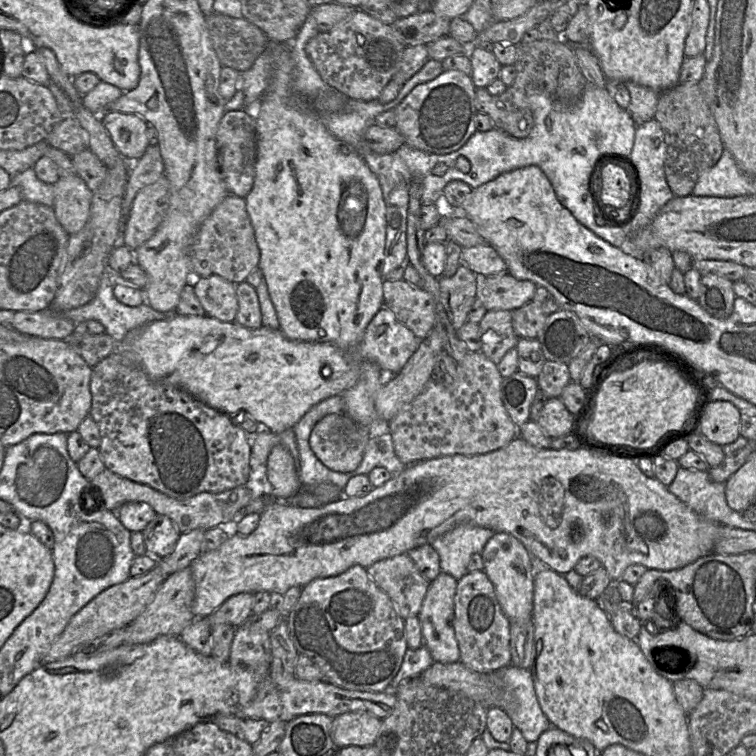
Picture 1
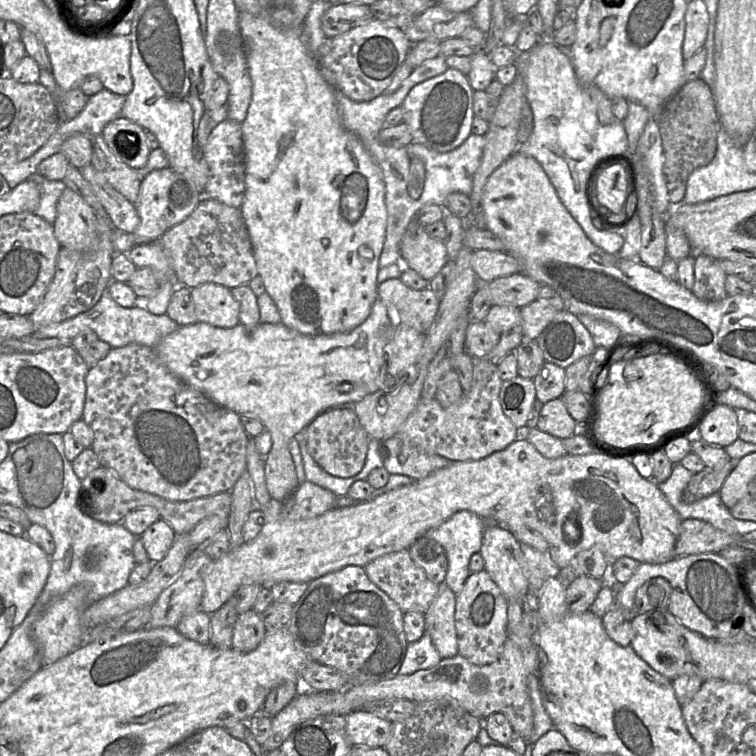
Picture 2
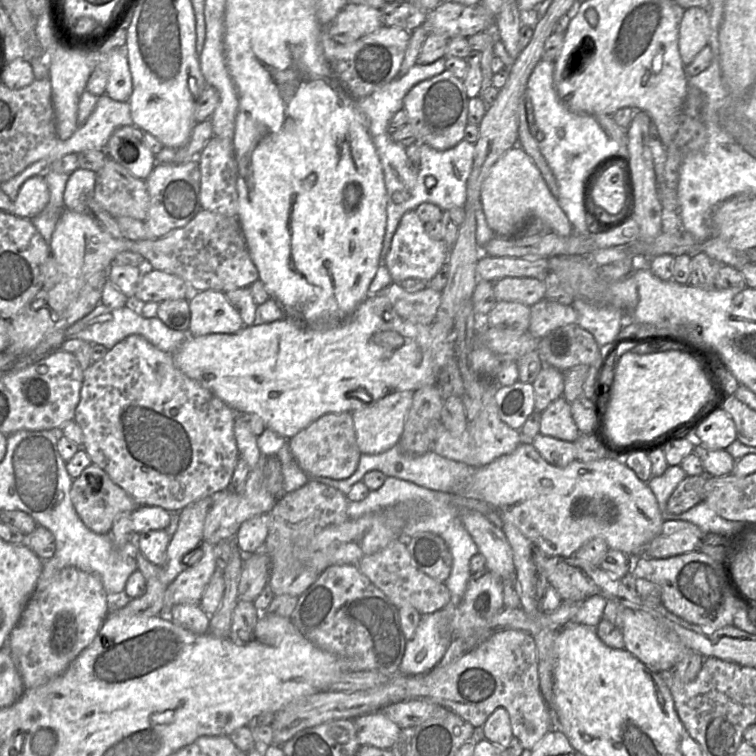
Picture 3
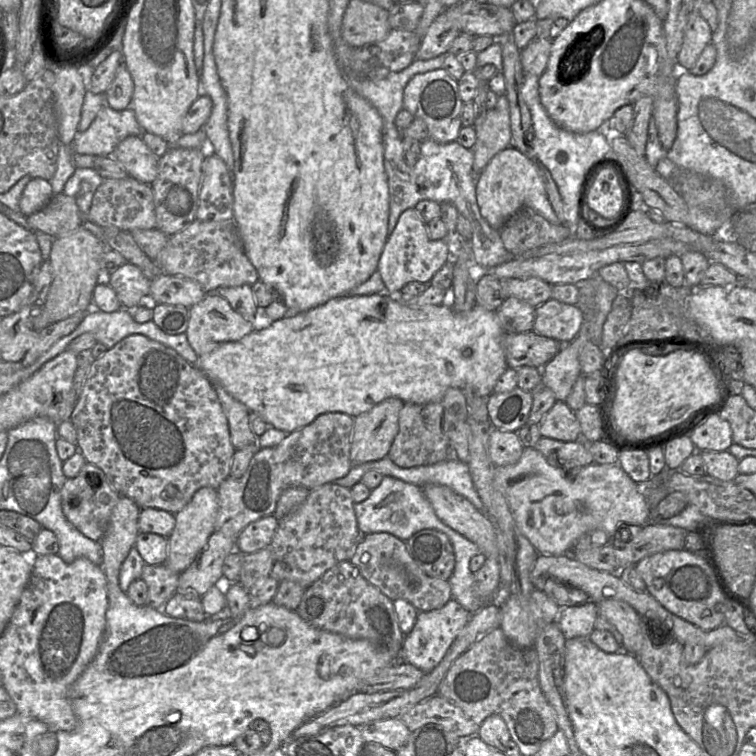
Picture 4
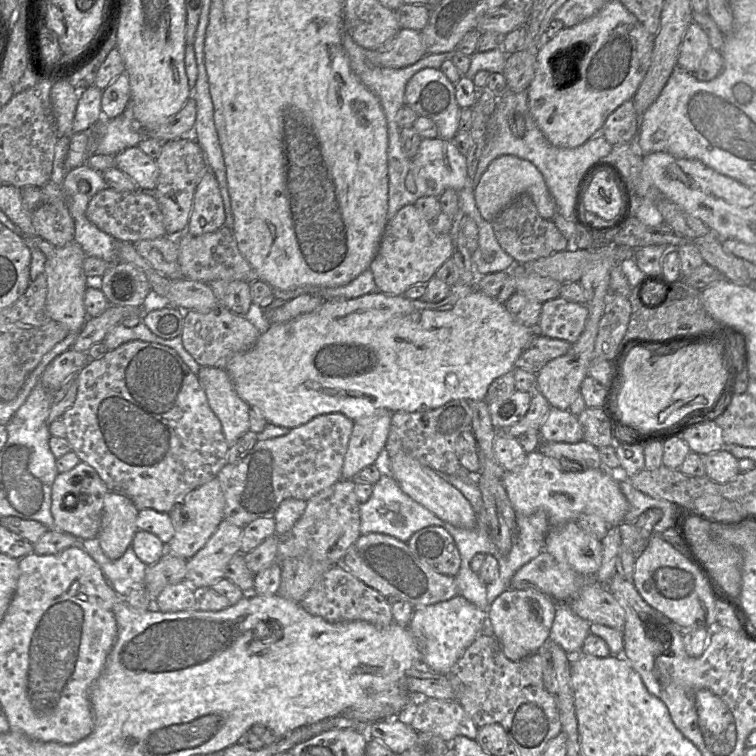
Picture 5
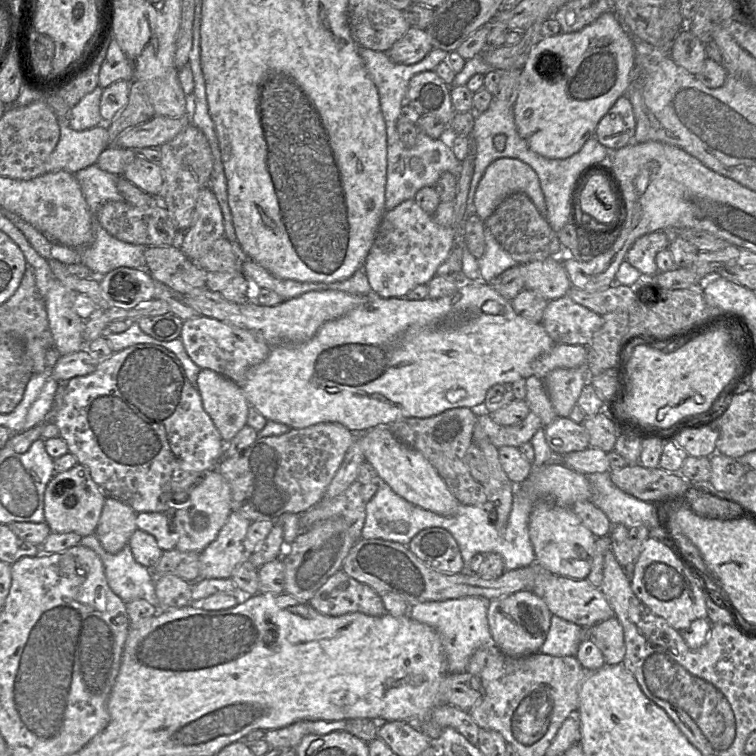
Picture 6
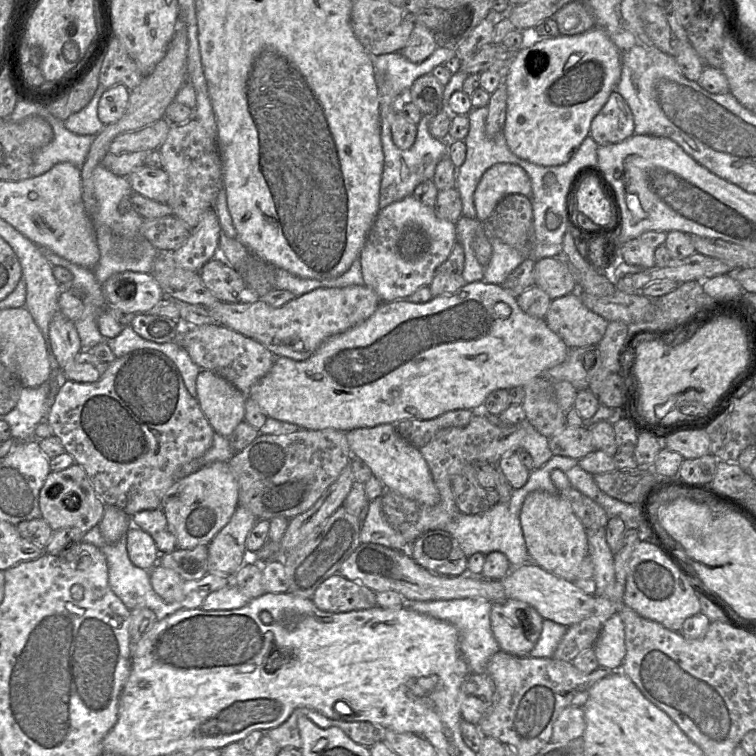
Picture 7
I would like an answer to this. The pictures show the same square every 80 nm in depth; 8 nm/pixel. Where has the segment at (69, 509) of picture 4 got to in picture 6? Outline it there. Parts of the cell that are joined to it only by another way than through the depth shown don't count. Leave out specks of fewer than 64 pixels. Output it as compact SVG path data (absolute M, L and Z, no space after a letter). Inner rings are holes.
M76 464L69 470L56 473L44 493L44 516L51 532L75 532L80 536L95 533L105 502L105 496L93 481L89 469Z

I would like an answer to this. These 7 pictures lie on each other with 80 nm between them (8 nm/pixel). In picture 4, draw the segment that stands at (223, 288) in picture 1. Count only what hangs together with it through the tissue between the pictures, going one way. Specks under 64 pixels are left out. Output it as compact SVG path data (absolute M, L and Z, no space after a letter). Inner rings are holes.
M209 292L189 308L185 334L199 356L223 342L238 341L253 330L252 323L234 311L222 296Z

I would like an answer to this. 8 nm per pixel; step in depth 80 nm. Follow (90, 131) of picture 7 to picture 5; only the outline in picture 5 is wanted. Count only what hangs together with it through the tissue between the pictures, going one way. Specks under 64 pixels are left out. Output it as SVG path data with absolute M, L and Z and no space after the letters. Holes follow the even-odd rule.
M94 85L80 92L72 124L72 134L83 132L102 119L102 92L103 90Z

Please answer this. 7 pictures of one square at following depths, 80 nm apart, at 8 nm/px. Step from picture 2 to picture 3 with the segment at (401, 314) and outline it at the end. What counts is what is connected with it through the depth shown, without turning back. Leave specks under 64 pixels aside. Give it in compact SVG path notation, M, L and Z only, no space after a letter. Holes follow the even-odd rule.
M392 282L382 292L376 294L384 294L402 318L413 323L428 325L436 317L442 293L428 285L418 292L407 292L400 283Z

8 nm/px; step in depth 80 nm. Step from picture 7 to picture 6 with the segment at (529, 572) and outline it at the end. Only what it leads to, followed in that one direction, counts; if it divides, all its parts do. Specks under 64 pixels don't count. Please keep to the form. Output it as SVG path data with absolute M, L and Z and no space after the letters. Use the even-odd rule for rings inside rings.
M541 571L531 591L545 601L552 615L582 628L591 628L615 616L605 595L599 588L593 586L587 578L574 580L565 576L554 575L548 571Z

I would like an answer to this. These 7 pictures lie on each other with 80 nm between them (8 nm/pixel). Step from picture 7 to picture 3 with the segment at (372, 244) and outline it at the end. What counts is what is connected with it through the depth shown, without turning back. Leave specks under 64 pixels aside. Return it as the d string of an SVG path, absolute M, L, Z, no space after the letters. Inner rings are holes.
M410 210L402 216L382 264L386 266L392 282L401 283L408 278L429 282L447 263L449 252L450 248L444 240L429 237L425 231L425 224L416 211Z

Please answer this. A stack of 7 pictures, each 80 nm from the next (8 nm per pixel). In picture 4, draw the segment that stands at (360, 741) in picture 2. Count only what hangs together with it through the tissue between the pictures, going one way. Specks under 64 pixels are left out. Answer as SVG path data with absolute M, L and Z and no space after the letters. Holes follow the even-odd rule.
M399 718L376 720L361 727L366 742L377 742L394 752L398 751L408 740L411 731Z

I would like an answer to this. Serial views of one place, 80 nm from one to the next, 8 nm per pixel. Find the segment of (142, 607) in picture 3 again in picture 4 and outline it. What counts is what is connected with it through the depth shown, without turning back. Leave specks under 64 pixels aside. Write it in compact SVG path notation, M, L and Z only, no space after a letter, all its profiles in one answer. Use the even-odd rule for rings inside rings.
M145 564L141 578L148 586L147 606L163 611L164 605L177 591L179 575L165 564Z

